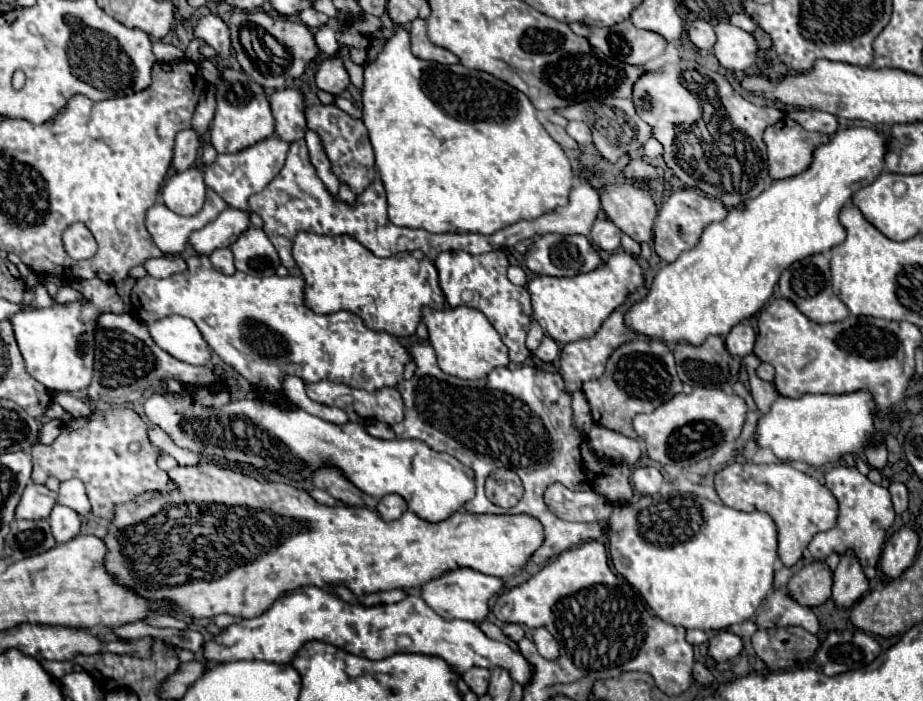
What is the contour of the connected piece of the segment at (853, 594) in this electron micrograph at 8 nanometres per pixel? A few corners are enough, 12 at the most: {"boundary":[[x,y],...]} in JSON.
{"boundary":[[855,554],[833,572],[831,600],[851,608],[869,588]]}

